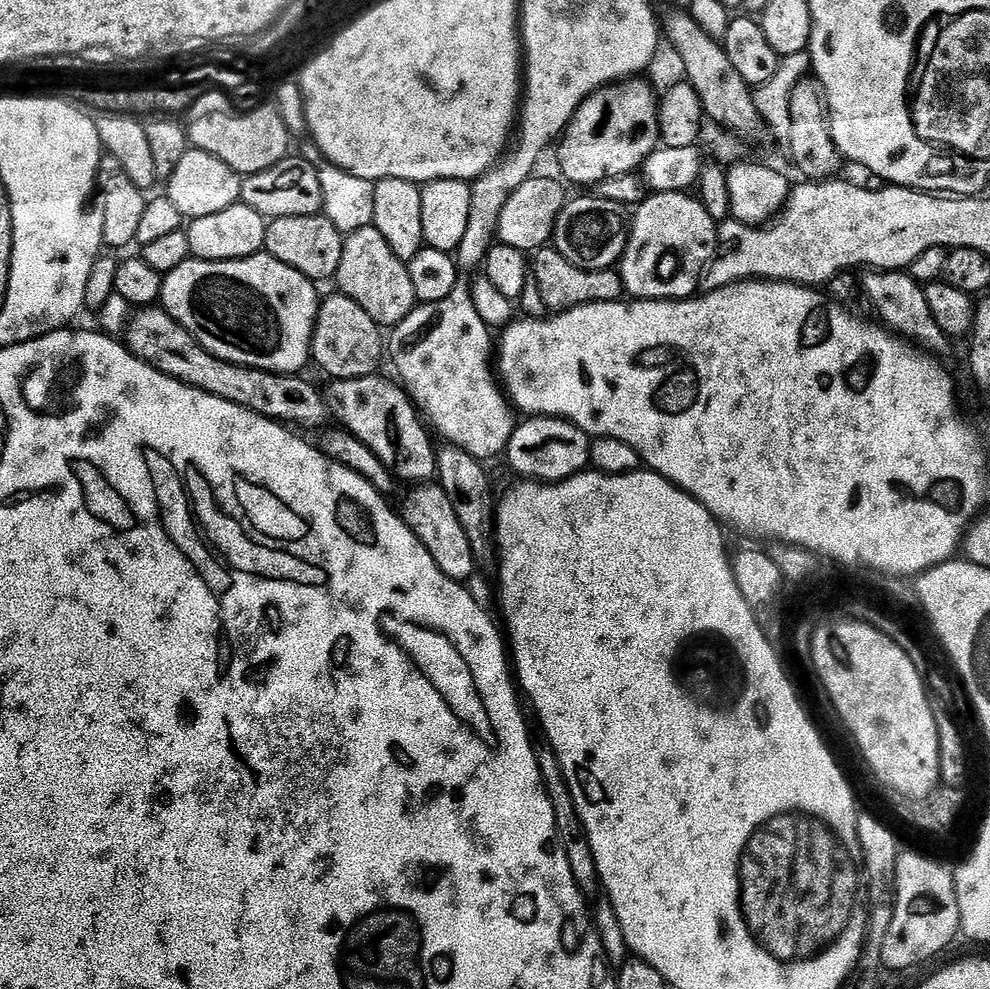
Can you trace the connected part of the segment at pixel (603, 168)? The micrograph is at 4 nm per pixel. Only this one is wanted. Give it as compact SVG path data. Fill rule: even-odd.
M633 78L625 82L610 84L606 88L600 88L574 114L574 118L568 123L567 132L559 141L561 172L559 175L569 185L572 183L595 186L601 184L606 178L614 178L618 174L626 174L627 172L636 172L647 160L650 153L655 152L660 144L659 113L658 95L647 79Z

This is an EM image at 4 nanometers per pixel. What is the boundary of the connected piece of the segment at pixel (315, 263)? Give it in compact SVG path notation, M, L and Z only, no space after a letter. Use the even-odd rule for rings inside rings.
M324 214L315 216L287 216L272 220L268 224L268 234L264 239L267 255L278 258L278 262L286 262L294 270L298 270L313 282L331 281L344 261L345 233L340 232Z

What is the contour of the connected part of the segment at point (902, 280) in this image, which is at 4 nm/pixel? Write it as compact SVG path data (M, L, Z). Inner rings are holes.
M872 270L865 276L868 277L864 280L863 295L867 303L876 307L877 314L885 320L883 323L897 337L932 354L940 354L936 352L950 344L948 335L940 329L938 322L934 322L934 314L930 314L930 302L926 302L924 288L912 275L904 270Z

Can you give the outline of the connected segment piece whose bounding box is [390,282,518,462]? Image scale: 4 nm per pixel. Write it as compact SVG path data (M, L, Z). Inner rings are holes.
M461 282L450 292L450 298L442 302L420 304L401 324L390 332L390 360L400 371L399 379L409 397L432 418L435 426L444 434L444 440L456 448L466 450L475 460L488 462L491 456L507 453L512 431L518 420L514 409L494 371L494 336L482 322L474 307L471 287Z

